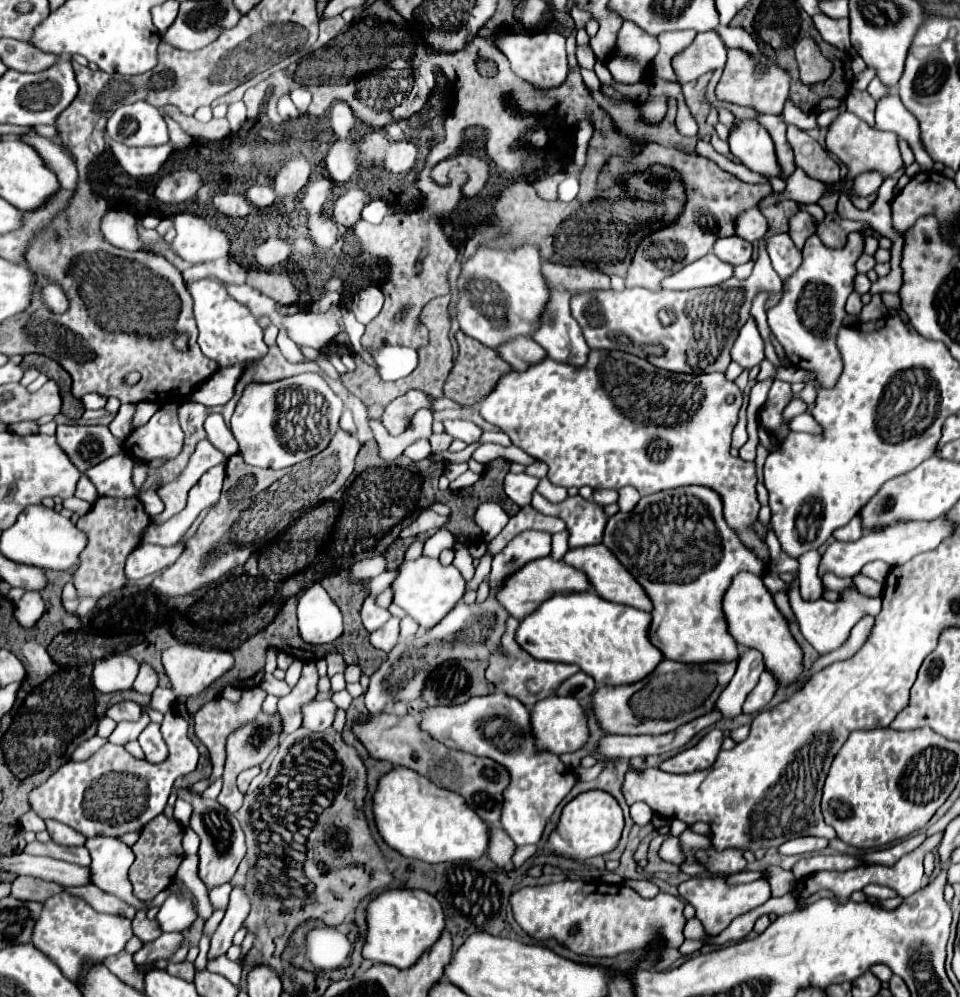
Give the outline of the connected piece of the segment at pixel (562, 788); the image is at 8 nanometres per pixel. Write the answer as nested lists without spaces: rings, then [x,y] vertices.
[[[494,693],[474,697],[464,705],[426,707],[420,711],[420,731],[444,743],[448,749],[466,751],[478,757],[490,757],[510,771],[510,787],[504,795],[502,827],[516,845],[536,845],[544,833],[548,819],[560,801],[576,783],[574,771],[566,769],[556,755],[534,753],[534,739],[530,739],[528,709],[518,699]]]

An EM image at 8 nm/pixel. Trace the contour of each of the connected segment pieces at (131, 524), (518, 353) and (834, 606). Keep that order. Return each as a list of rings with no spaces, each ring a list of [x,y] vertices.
[[[100,497],[92,509],[78,519],[78,529],[88,533],[88,547],[82,553],[82,563],[76,569],[72,583],[78,591],[78,597],[92,597],[102,599],[106,593],[122,589],[128,583],[124,573],[124,565],[128,555],[138,547],[140,533],[150,523],[144,507],[140,505],[138,497],[114,499],[114,497]]]
[[[514,339],[514,343],[506,343],[498,347],[502,359],[506,359],[516,371],[526,371],[532,365],[544,361],[548,355],[534,339]]]
[[[796,578],[792,582],[792,589],[788,591],[788,597],[790,597],[790,605],[798,617],[798,625],[800,625],[800,631],[804,635],[804,639],[820,653],[832,653],[836,651],[838,647],[842,647],[850,635],[850,629],[858,623],[858,619],[864,615],[864,613],[870,613],[870,615],[878,615],[882,611],[882,597],[866,597],[862,595],[860,591],[856,591],[856,587],[848,589],[842,593],[842,599],[832,603],[832,601],[826,601],[826,599],[818,599],[818,601],[804,601],[800,597],[799,580]]]

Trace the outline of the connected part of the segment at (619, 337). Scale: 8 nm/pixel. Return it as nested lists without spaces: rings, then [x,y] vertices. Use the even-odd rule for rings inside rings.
[[[766,239],[758,241],[758,263],[752,269],[748,279],[732,277],[726,285],[714,285],[704,289],[690,289],[690,291],[646,291],[646,289],[624,289],[622,293],[616,291],[594,291],[586,295],[572,297],[572,317],[580,323],[582,333],[590,349],[620,349],[642,359],[648,359],[660,369],[666,371],[682,371],[682,373],[710,373],[710,371],[724,371],[730,365],[730,349],[738,337],[738,331],[750,317],[752,301],[758,293],[778,285],[782,287],[780,277],[774,269],[770,269],[770,257],[766,251]],[[660,311],[672,311],[676,321],[668,327],[660,321]]]

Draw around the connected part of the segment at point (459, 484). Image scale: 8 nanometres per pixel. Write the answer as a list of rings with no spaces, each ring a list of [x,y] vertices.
[[[466,471],[466,473],[462,473],[458,479],[454,479],[450,483],[450,489],[460,491],[460,489],[466,489],[466,487],[472,487],[476,481],[478,481],[478,475],[472,473],[472,471]]]

